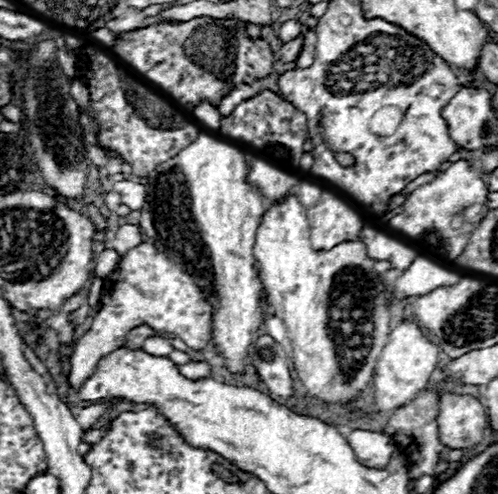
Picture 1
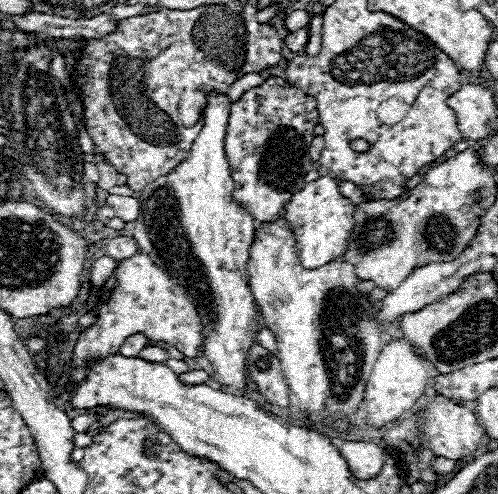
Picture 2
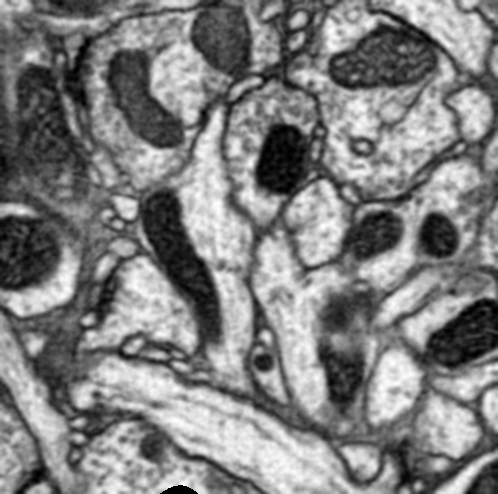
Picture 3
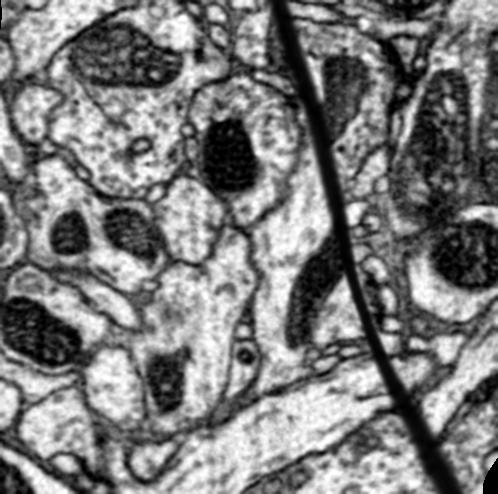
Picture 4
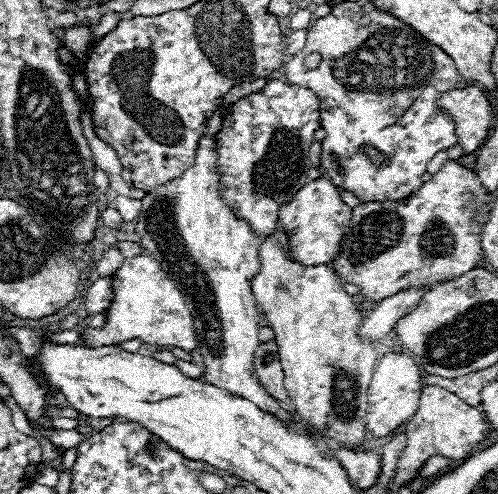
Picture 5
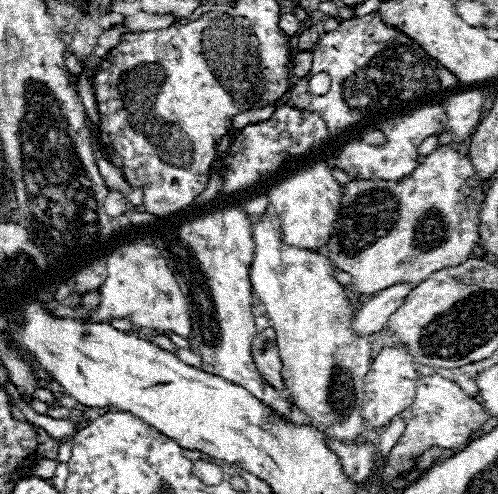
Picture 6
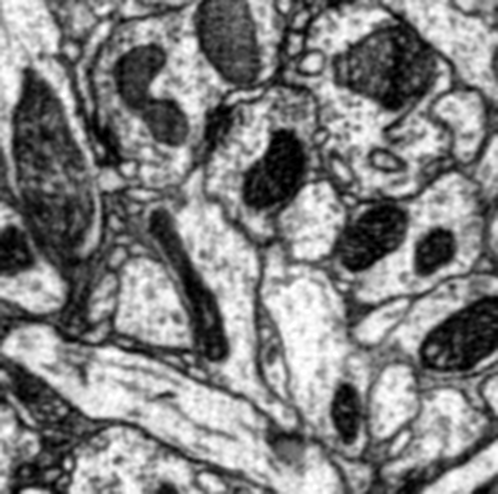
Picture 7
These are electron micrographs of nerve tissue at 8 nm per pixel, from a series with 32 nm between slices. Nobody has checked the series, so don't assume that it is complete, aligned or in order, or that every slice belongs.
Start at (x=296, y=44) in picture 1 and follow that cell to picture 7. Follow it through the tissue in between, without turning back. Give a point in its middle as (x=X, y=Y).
(x=295, y=46)

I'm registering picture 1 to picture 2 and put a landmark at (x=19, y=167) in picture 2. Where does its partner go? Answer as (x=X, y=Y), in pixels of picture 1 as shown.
(x=27, y=154)

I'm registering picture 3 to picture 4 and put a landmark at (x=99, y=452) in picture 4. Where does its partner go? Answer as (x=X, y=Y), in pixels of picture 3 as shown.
(x=405, y=454)

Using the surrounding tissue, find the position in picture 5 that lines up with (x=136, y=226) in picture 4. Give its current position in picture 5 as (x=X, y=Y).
(x=369, y=229)

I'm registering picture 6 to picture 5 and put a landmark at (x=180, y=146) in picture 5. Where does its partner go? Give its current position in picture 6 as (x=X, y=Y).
(x=189, y=171)

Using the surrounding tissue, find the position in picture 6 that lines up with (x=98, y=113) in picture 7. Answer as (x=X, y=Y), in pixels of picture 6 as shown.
(x=105, y=131)

